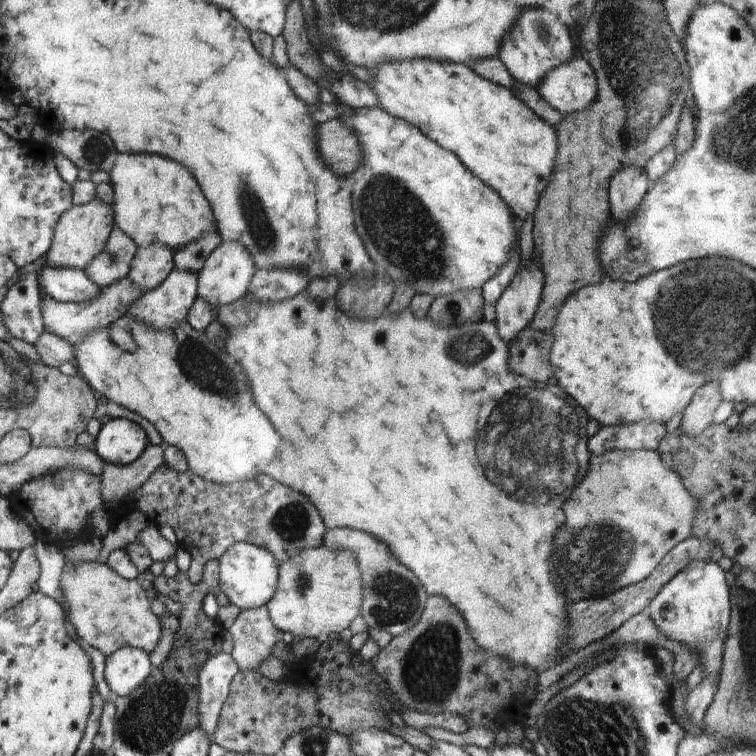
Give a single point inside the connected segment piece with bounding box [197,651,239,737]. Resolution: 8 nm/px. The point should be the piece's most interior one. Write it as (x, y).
(215, 676)

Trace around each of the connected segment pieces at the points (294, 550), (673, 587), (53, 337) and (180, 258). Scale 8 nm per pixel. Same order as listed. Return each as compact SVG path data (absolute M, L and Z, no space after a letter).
M164 463L131 495L136 500L134 508L140 510L140 515L145 518L154 518L156 504L160 526L171 526L178 546L189 551L191 564L187 573L192 584L203 577L206 562L218 560L237 540L265 548L280 564L304 549L322 545L328 529L314 504L304 494L278 484L266 474L225 485L203 479L189 468L176 472Z
M691 560L685 564L649 602L650 618L656 630L673 641L695 650L704 678L717 679L723 663L725 640L729 635L731 594L724 570L713 560Z
M44 330L33 345L40 354L41 362L48 364L49 367L58 368L64 362L73 363L72 344L57 334Z
M212 229L210 232L205 232L200 238L173 253L175 268L198 274L210 253L222 241L216 230Z

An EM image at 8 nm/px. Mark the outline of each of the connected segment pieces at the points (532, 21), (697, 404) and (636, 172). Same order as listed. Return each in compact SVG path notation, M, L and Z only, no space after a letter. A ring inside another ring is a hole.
M526 8L511 31L501 40L497 57L507 66L514 80L528 86L535 86L553 68L567 63L574 54L568 28L557 16L542 8Z
M708 382L696 390L688 406L683 410L679 428L687 435L704 432L713 422L713 414L722 402L718 383Z
M629 166L617 170L615 174L612 175L608 188L612 214L611 221L625 224L625 222L635 213L635 208L641 203L649 186L647 172L642 167Z

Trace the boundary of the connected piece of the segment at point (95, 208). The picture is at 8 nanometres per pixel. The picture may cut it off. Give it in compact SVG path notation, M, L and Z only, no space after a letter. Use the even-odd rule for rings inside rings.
M97 196L89 203L72 205L60 216L56 225L51 248L47 252L47 264L53 267L70 267L84 270L101 250L115 226L112 204L105 203Z

